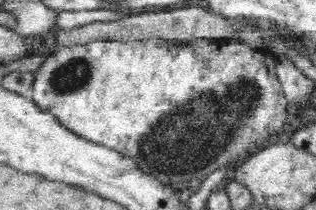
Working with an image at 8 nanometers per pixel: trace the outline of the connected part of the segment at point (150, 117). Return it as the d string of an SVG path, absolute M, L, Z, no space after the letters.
M228 38L219 39L195 39L187 45L167 43L165 40L149 39L145 41L131 41L121 43L120 41L93 41L87 44L73 45L67 47L53 46L49 49L45 61L34 72L34 84L32 87L32 100L42 109L51 112L71 133L86 139L91 143L104 145L109 149L118 151L120 154L135 159L137 164L163 182L180 182L191 180L193 177L205 178L213 173L225 160L237 156L246 157L261 146L261 141L275 133L283 125L287 117L287 103L282 92L282 85L273 64L276 56L268 48L253 47L248 45L237 45L231 43Z

